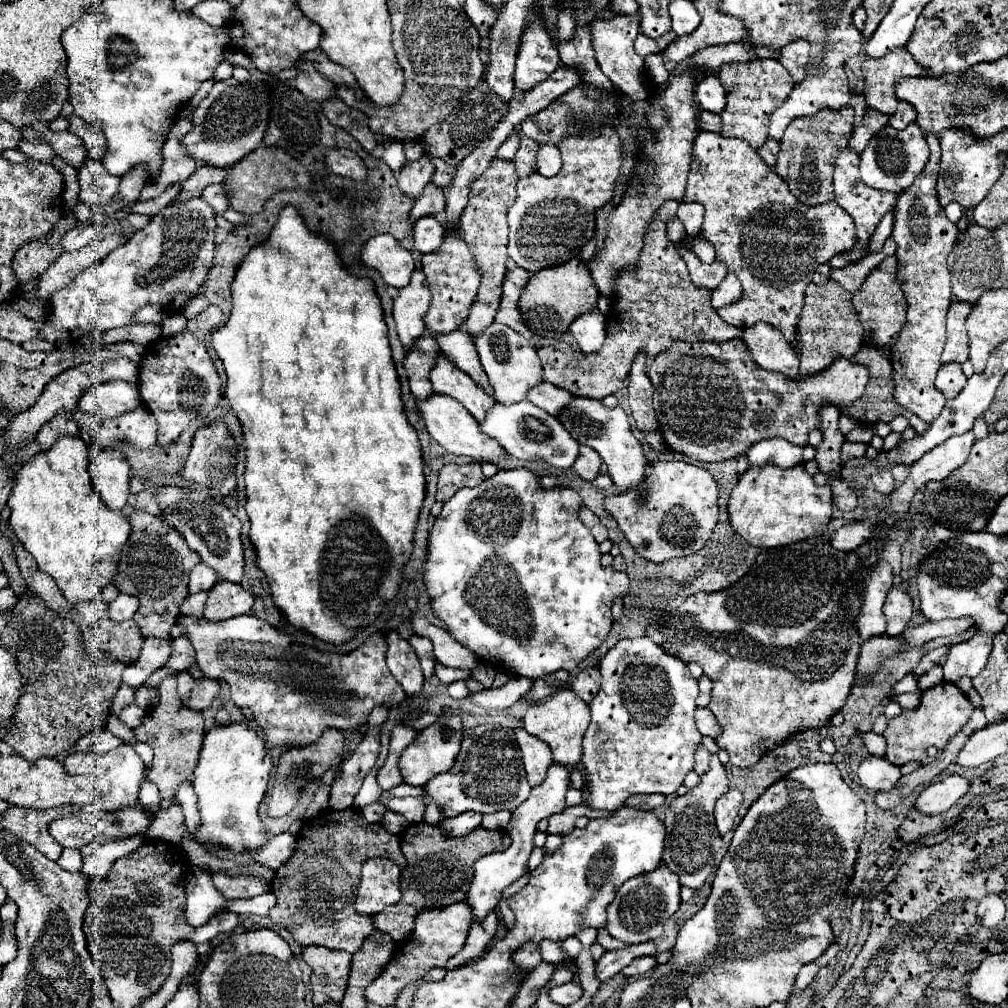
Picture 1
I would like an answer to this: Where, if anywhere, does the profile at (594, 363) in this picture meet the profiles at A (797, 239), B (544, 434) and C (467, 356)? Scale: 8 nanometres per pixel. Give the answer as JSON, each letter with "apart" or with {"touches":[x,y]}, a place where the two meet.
{"A":{"touches":[727,322]},"B":"apart","C":"apart"}

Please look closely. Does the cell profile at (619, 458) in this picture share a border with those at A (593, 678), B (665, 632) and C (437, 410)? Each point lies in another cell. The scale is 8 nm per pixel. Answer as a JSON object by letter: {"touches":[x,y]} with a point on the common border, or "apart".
{"A":"apart","B":"apart","C":"apart"}

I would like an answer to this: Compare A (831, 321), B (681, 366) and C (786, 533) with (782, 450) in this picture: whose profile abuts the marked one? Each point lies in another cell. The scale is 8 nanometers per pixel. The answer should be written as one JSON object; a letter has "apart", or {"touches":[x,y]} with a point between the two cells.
{"A":"apart","B":{"touches":[774,437]},"C":{"touches":[777,465]}}

